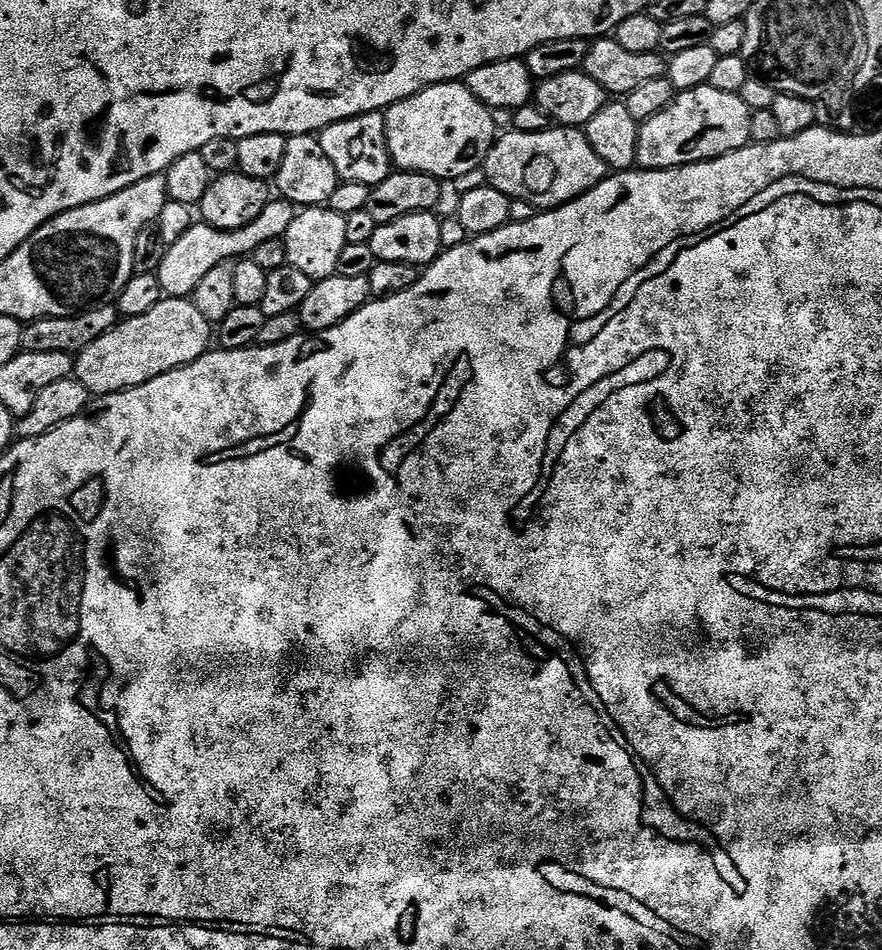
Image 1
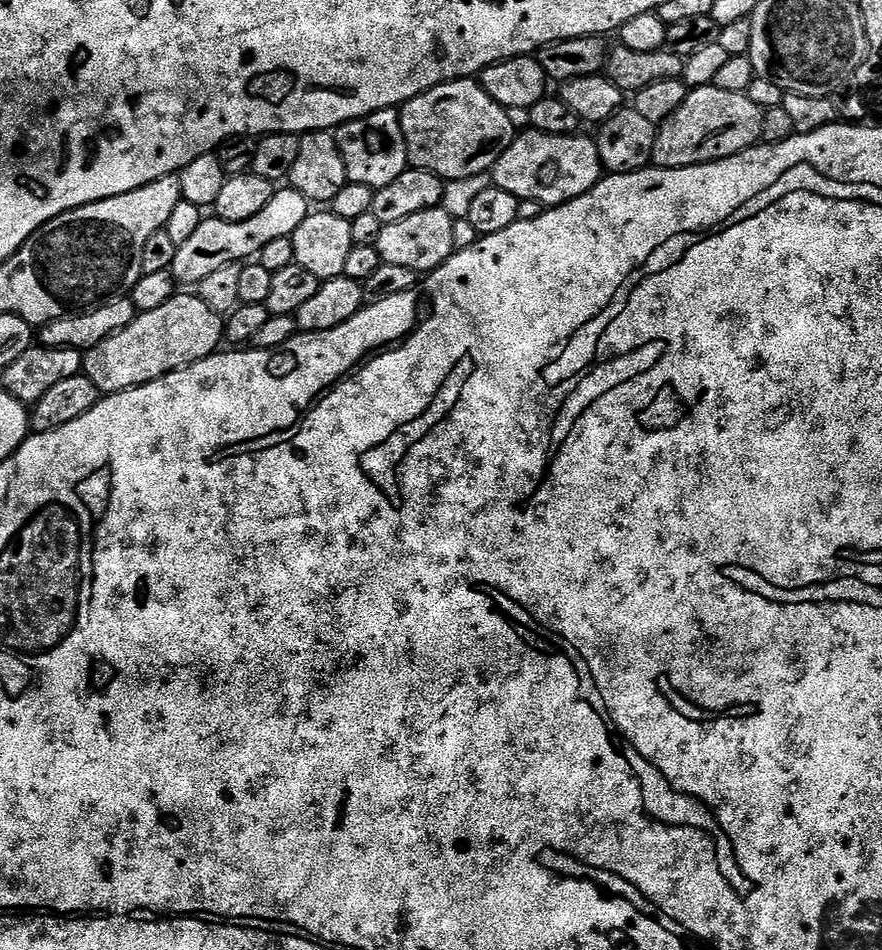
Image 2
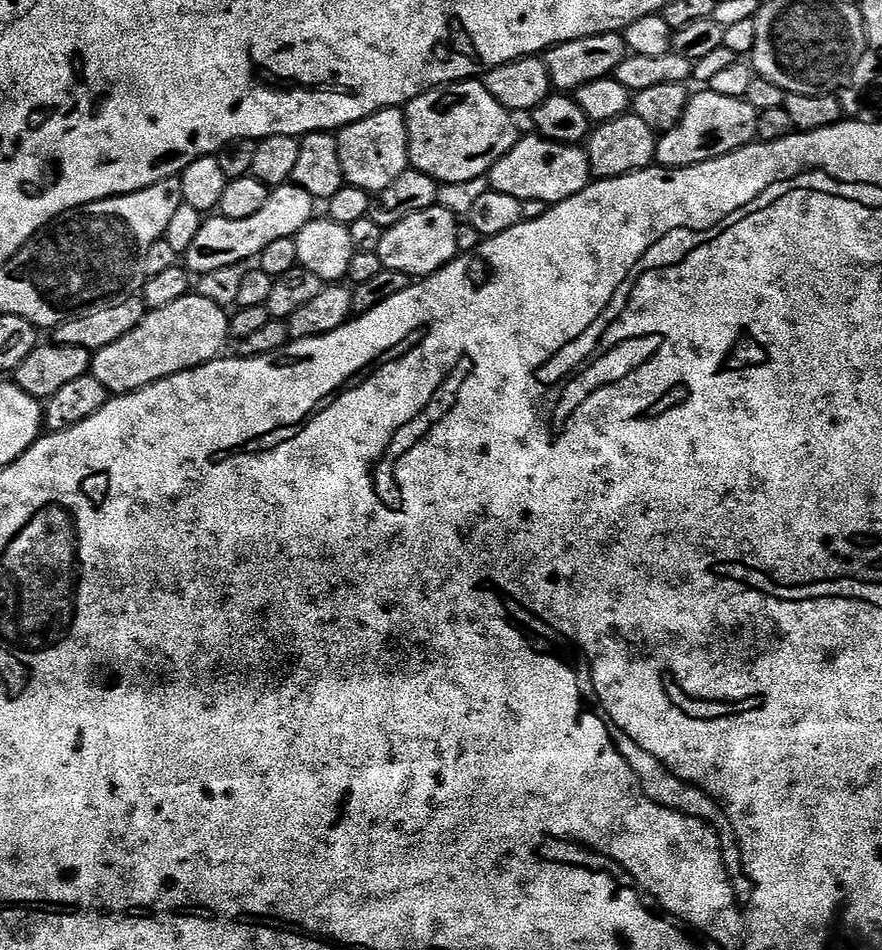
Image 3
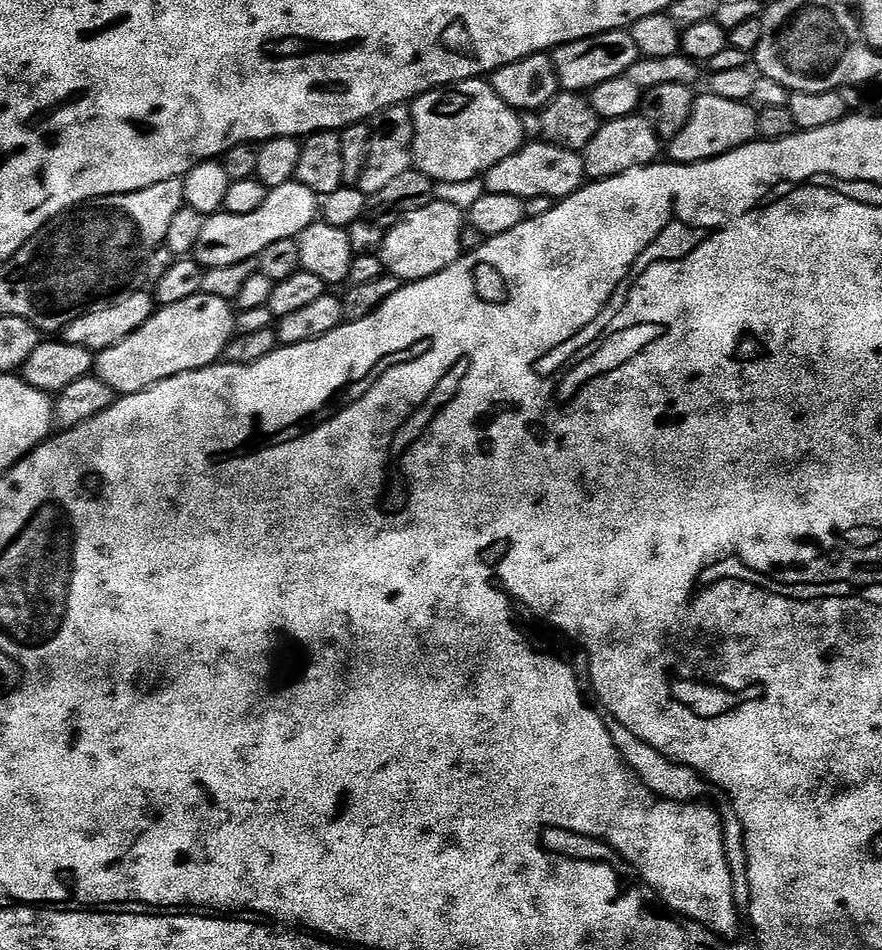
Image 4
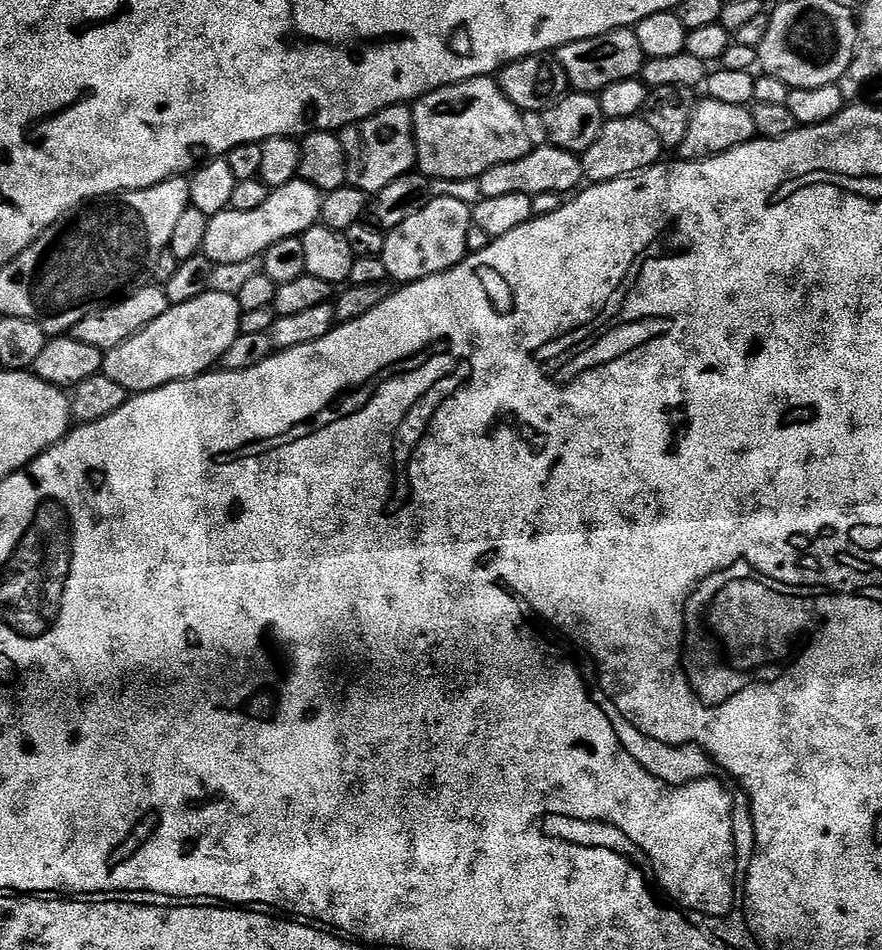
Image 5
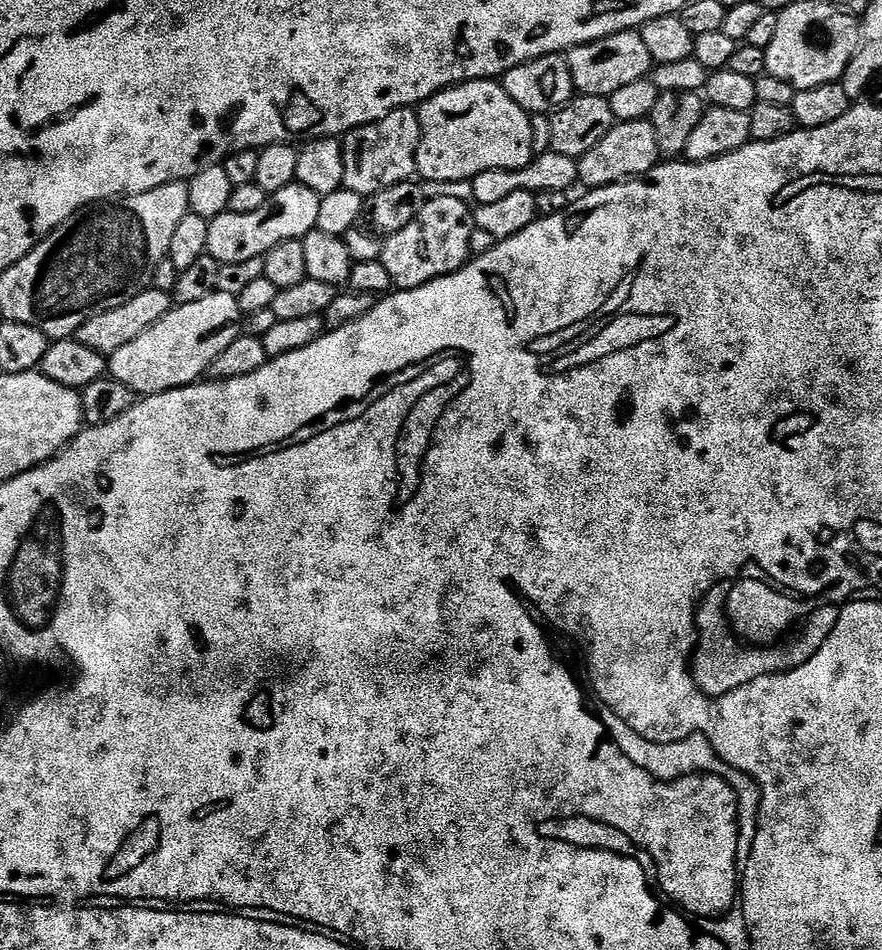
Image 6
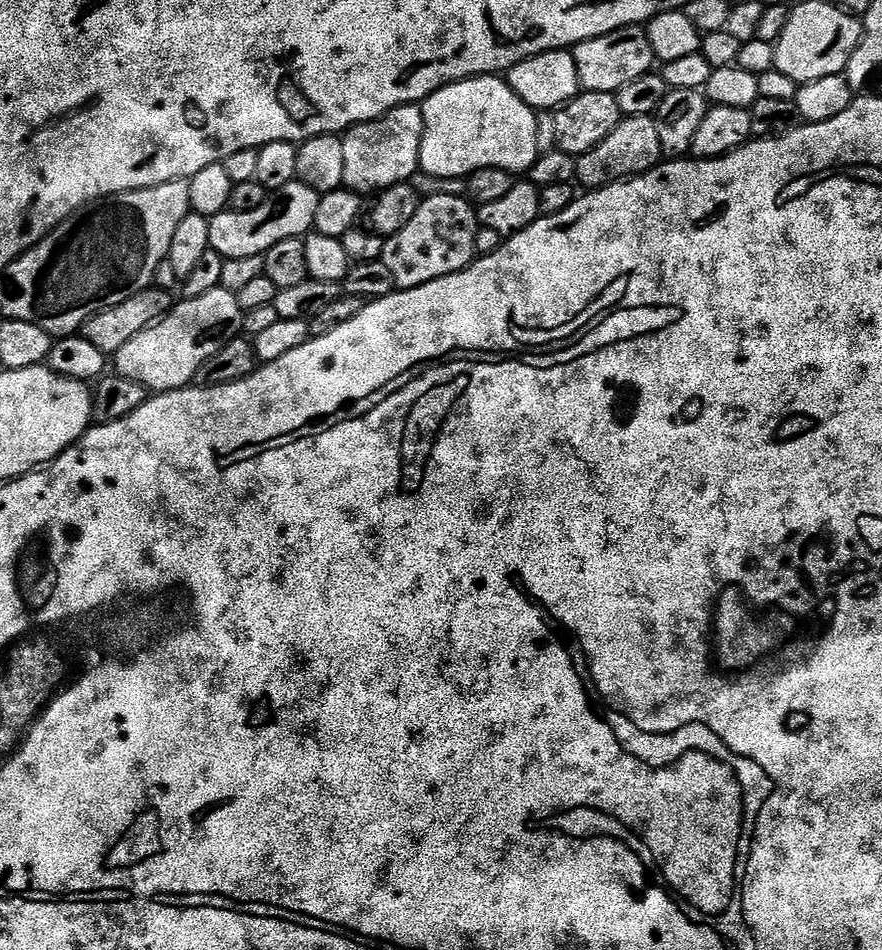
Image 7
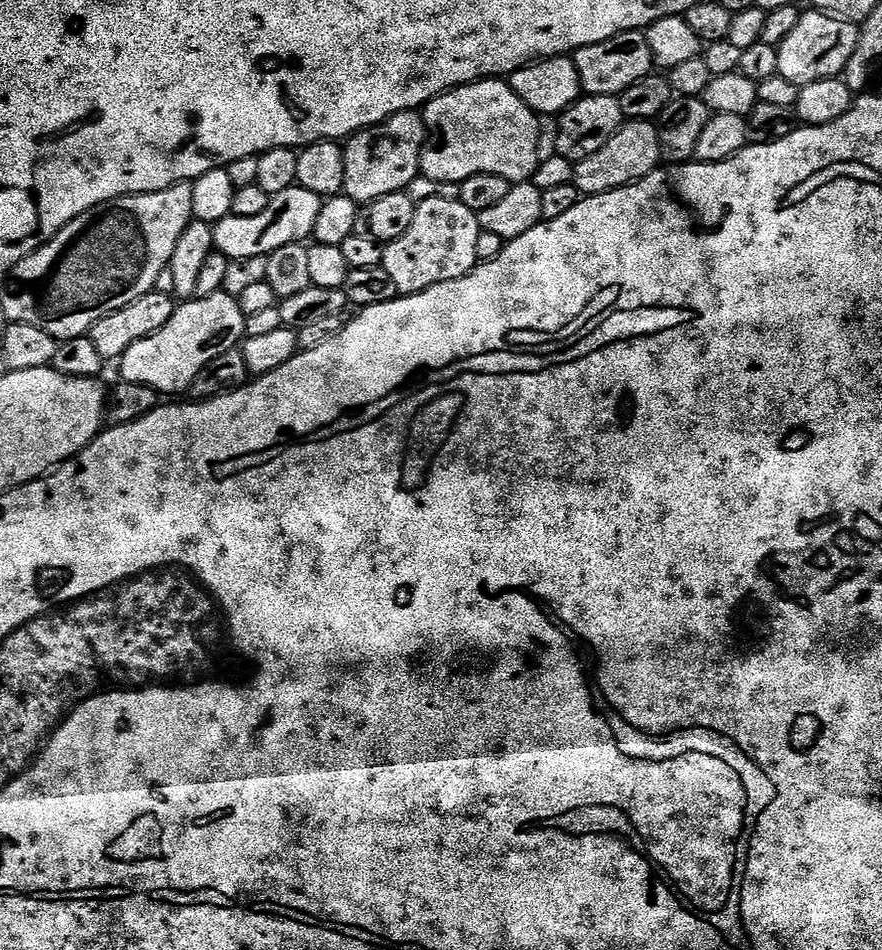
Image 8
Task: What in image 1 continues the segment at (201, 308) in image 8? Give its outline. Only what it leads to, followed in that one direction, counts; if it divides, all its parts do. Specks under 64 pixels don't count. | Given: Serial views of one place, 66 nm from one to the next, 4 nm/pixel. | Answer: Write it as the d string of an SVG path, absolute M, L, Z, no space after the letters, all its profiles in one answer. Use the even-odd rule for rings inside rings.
M164 298L161 299L160 303L154 305L152 309L146 311L145 313L121 319L106 334L102 334L102 338L98 338L94 342L90 342L90 346L81 348L74 360L74 376L75 379L80 380L82 384L88 388L89 393L91 393L91 395L96 398L108 396L112 392L125 392L128 388L137 388L138 386L142 386L146 382L150 382L154 378L158 378L162 374L166 374L170 370L174 370L175 368L181 368L182 366L186 366L190 362L194 362L198 357L204 355L205 352L209 351L211 344L208 343L213 343L213 340L213 325L202 314L202 310L198 310L198 306L192 303L191 299Z

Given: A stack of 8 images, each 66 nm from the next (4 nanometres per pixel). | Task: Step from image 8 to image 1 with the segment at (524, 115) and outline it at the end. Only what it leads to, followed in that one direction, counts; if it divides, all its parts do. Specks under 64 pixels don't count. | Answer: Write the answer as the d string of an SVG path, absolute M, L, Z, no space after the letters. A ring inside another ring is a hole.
M464 82L435 84L402 102L391 104L386 109L384 121L393 165L405 172L431 174L442 182L448 182L453 177L483 168L488 153L498 139L498 127L492 117L492 111L493 109L487 108Z

